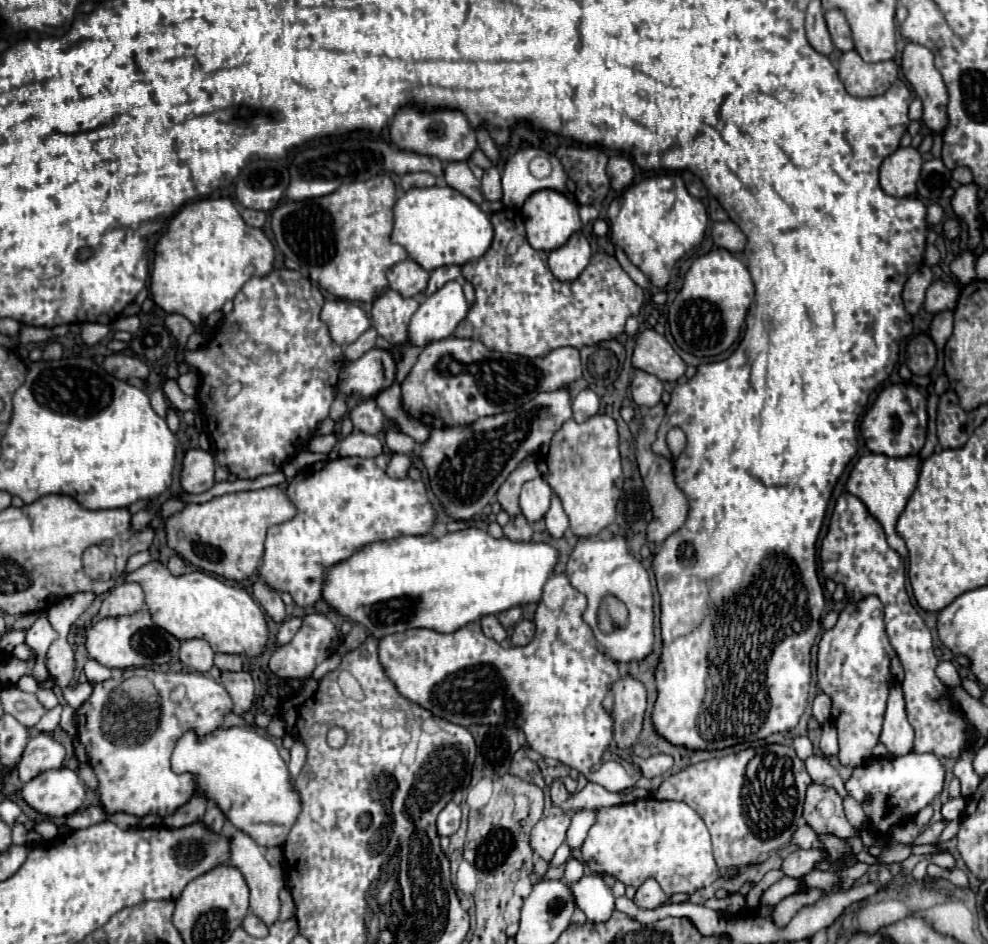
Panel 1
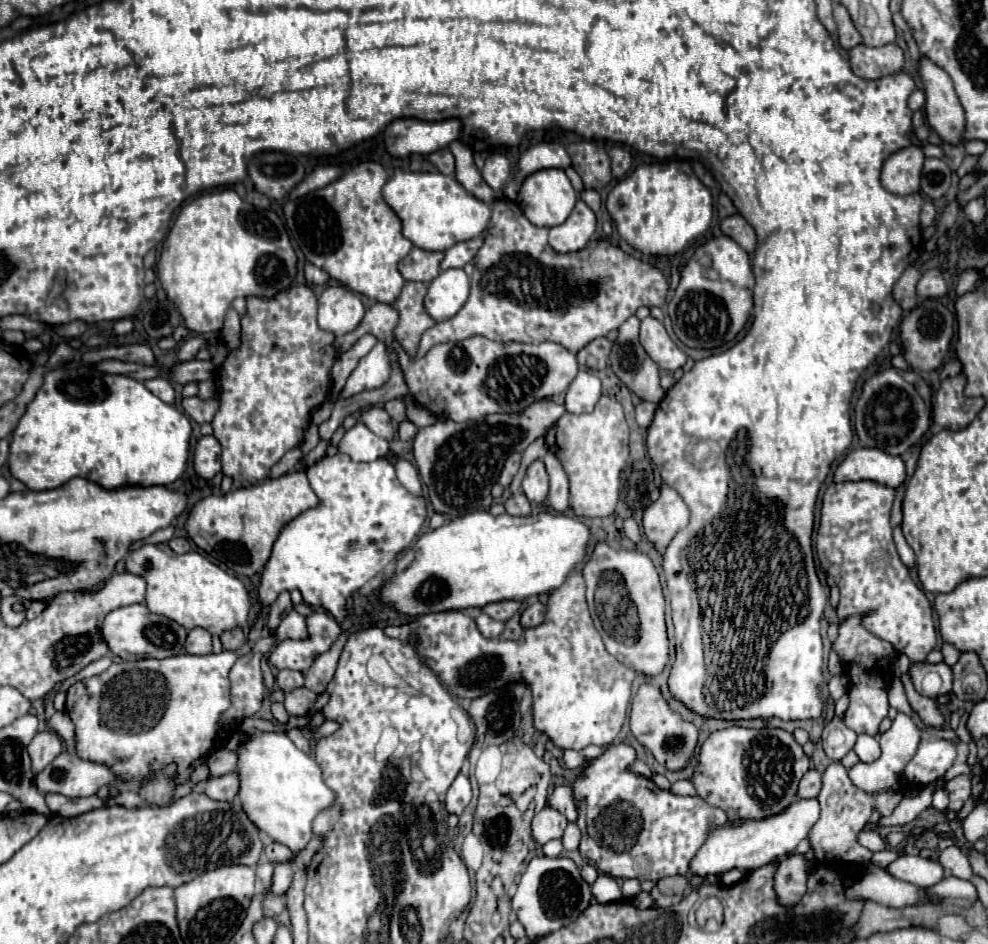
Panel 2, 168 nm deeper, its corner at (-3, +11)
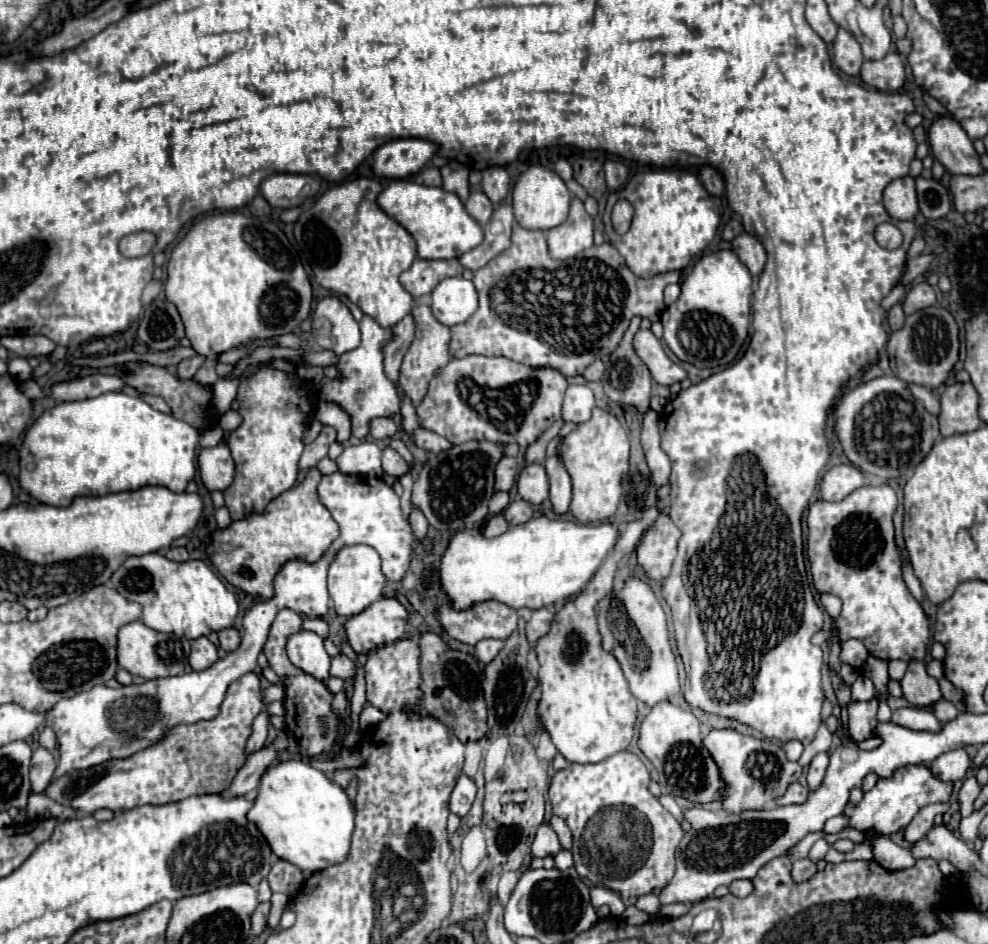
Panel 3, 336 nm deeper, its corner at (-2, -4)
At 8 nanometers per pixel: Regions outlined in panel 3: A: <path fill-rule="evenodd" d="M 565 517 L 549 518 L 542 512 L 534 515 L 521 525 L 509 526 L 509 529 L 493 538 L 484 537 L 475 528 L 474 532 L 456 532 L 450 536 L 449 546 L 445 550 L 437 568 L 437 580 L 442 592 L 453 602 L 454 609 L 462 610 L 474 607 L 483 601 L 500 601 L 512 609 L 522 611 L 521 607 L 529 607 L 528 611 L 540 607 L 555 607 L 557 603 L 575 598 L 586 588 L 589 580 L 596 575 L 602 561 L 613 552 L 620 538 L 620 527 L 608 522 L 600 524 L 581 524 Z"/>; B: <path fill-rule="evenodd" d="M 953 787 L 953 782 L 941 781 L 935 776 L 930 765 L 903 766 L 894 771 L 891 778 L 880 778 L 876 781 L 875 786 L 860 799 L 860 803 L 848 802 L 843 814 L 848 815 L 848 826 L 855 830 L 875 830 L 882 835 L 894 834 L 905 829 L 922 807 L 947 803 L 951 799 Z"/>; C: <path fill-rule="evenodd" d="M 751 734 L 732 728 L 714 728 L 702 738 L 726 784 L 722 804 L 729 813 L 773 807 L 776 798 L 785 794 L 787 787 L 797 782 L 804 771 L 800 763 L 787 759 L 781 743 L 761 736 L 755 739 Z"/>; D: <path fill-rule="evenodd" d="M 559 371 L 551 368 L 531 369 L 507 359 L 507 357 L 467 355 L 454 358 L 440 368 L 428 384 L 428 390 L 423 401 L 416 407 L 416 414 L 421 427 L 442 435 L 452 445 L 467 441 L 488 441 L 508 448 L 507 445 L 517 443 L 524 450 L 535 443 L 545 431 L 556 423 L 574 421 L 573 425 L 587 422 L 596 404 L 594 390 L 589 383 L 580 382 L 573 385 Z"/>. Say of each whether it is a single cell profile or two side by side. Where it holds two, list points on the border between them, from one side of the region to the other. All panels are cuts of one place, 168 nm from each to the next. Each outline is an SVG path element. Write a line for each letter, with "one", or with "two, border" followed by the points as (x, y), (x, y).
A: one
B: one
C: one
D: two, border (569, 381), (561, 406), (562, 420)

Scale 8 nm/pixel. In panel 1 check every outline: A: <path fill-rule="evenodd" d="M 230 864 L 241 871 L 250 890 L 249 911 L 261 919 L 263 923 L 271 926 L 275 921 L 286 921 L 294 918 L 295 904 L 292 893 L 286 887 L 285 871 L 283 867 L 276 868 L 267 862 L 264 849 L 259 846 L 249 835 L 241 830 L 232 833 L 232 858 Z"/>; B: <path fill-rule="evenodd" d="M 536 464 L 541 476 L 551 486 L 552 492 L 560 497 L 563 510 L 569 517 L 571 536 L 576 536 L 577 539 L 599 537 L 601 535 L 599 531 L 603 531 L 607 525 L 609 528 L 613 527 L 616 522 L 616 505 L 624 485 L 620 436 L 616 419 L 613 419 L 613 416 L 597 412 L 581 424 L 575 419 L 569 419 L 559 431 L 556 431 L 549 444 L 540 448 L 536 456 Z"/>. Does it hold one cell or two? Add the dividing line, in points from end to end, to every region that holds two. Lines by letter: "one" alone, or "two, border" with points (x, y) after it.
A: two, border (285, 887), (279, 892), (278, 919)
B: one

